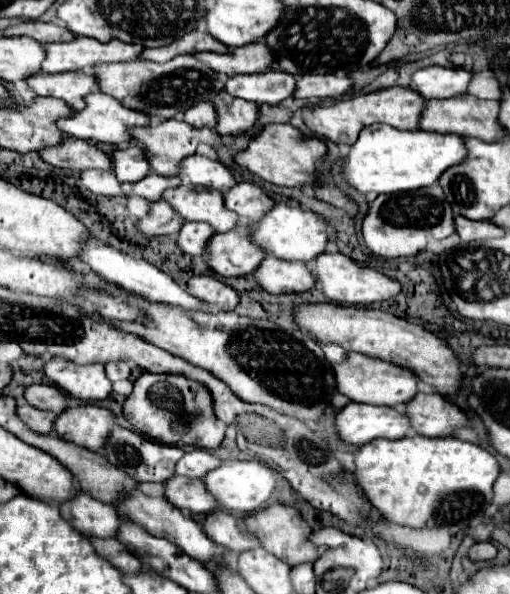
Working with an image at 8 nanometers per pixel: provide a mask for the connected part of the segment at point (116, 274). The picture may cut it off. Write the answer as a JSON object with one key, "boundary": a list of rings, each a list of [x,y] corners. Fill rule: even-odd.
{"boundary":[[[89,240],[87,246],[83,248],[83,254],[79,256],[79,260],[85,262],[95,274],[105,278],[107,282],[113,282],[113,284],[125,288],[127,292],[131,292],[135,296],[141,296],[141,298],[147,298],[147,300],[153,300],[153,302],[167,302],[167,304],[173,304],[173,306],[179,306],[179,308],[185,308],[185,310],[209,310],[209,312],[215,312],[215,308],[205,306],[203,302],[191,298],[191,294],[187,294],[171,276],[161,272],[157,266],[149,264],[147,260],[129,258],[129,256],[121,254],[119,250],[103,244],[103,242]]]}

